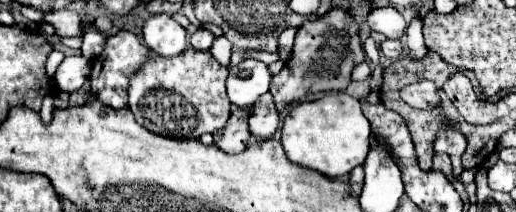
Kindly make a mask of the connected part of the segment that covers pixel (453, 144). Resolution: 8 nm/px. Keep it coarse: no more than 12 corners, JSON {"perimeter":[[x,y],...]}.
{"perimeter":[[448,127],[434,141],[436,153],[452,159],[454,177],[460,177],[460,157],[466,149],[466,139],[460,131]]}

